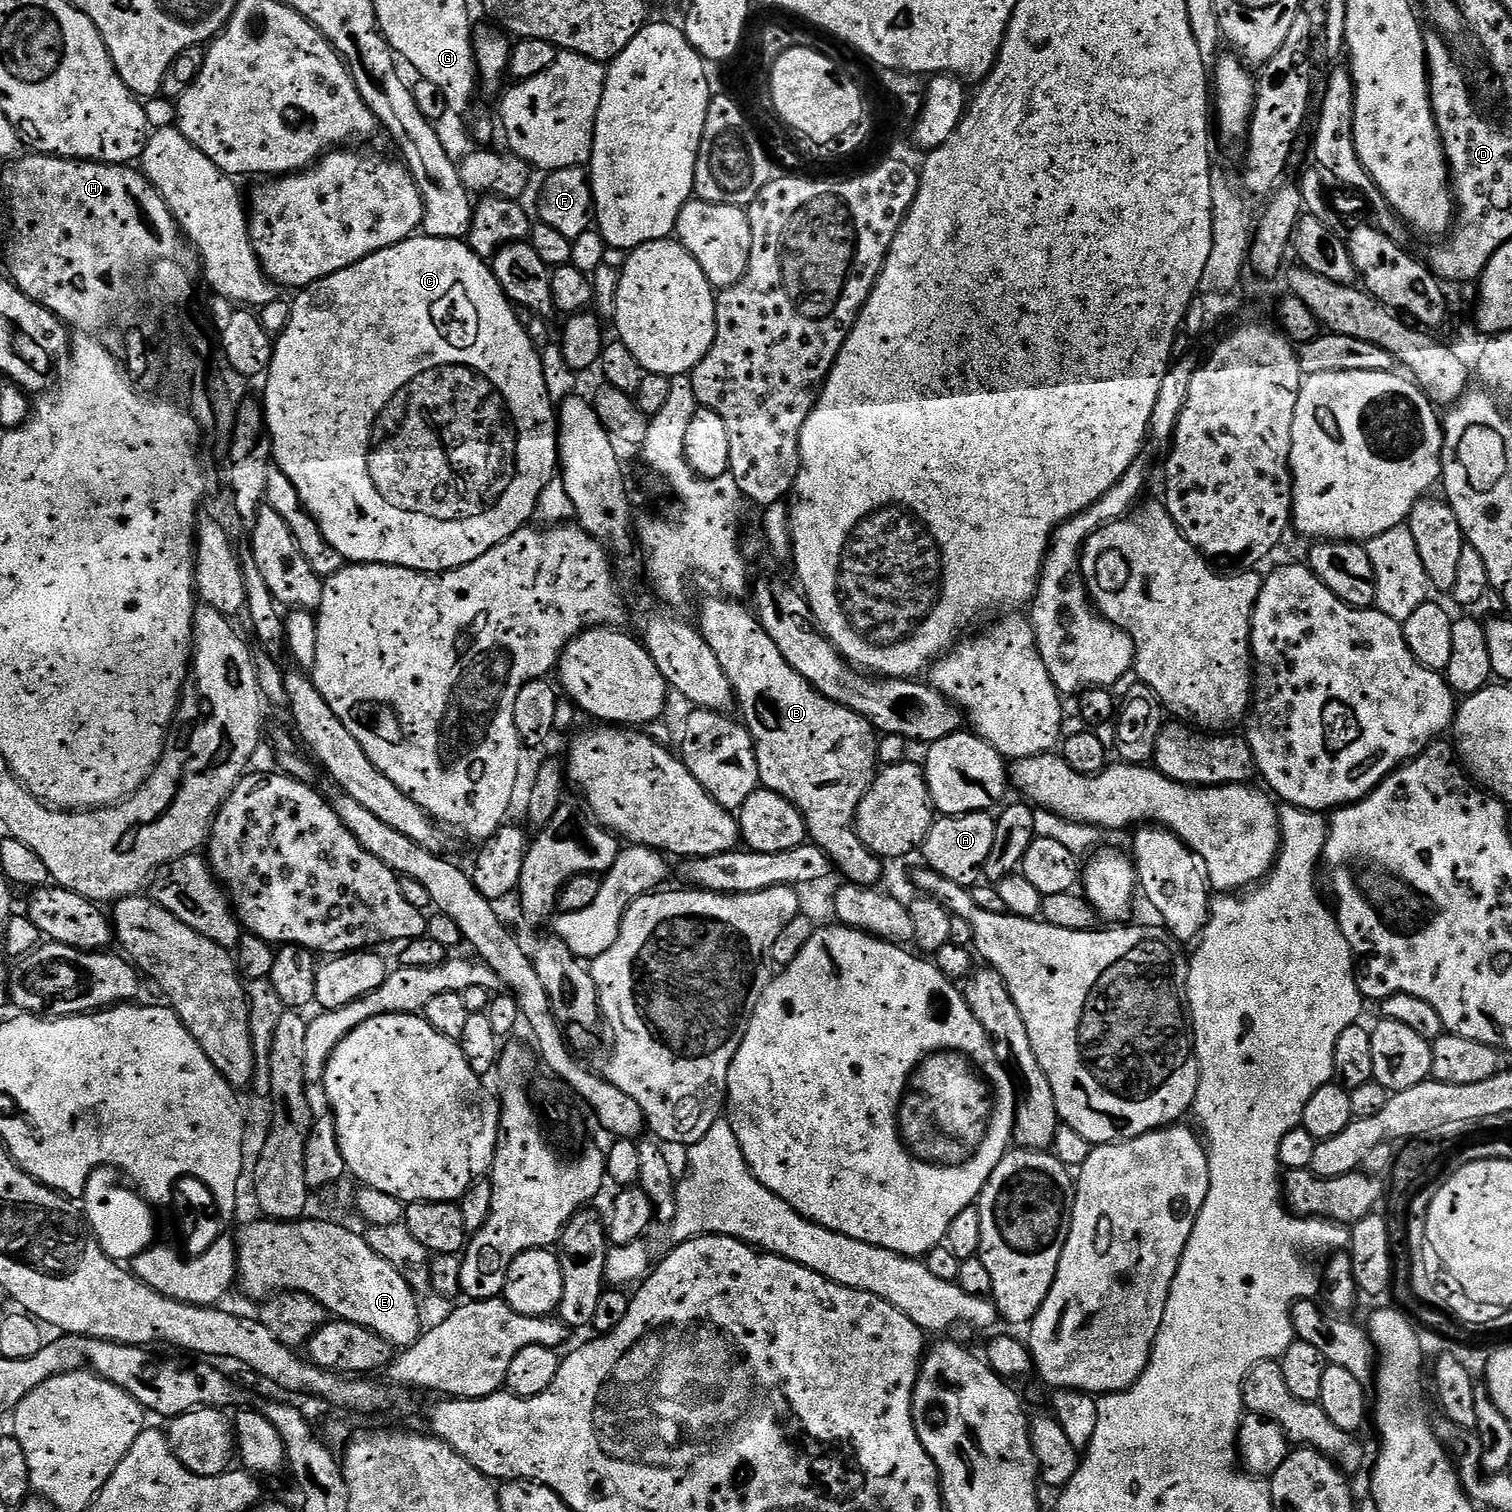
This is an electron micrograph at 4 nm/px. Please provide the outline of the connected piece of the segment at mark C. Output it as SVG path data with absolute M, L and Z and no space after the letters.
M413 234L394 246L383 248L366 258L362 258L356 264L346 266L321 280L315 280L307 288L297 291L295 296L296 300L291 301L292 321L288 323L284 332L275 337L272 361L268 367L266 379L263 381L263 383L265 382L264 400L262 399L264 422L268 425L268 435L272 437L272 455L275 467L279 471L281 468L288 475L289 480L296 487L297 494L295 493L295 495L298 497L299 503L303 505L308 515L315 520L325 542L345 562L353 564L392 564L396 568L406 568L414 572L429 574L450 572L453 568L469 567L475 560L482 558L482 554L486 554L490 550L494 550L494 546L506 542L506 538L510 538L515 532L520 531L535 517L538 498L542 494L542 490L553 483L558 472L558 444L554 439L554 429L557 427L558 420L554 415L554 408L552 412L554 401L549 396L547 382L544 381L544 361L537 345L533 344L528 336L527 327L522 323L522 320L520 324L519 318L516 317L517 309L513 302L506 297L505 292L500 288L499 282L493 276L493 269L481 257L477 256L463 239L443 240L437 236Z

